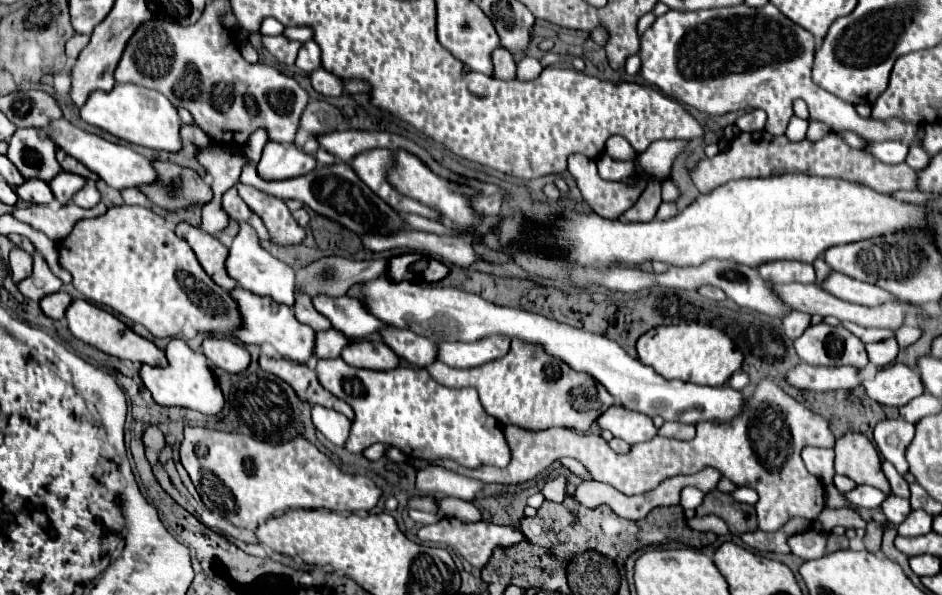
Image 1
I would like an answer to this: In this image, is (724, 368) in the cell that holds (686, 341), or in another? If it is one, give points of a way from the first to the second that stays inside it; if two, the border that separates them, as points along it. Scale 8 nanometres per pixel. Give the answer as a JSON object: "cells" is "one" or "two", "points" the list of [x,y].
{"cells":"one","points":[[716,378]]}

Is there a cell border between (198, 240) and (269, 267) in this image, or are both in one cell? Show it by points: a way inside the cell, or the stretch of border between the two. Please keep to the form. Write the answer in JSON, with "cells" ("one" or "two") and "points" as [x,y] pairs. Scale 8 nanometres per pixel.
{"cells":"two","points":[[228,244],[229,255],[225,260],[225,268],[227,269],[227,274],[229,274],[231,278],[234,278],[234,281],[237,281],[238,285]]}

